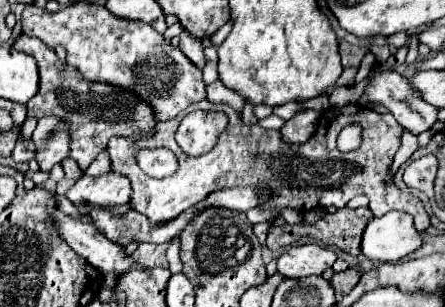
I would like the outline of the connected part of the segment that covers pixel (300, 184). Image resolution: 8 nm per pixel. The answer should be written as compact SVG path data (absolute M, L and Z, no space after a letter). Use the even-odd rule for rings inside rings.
M203 99L197 105L191 105L191 109L185 109L189 115L191 111L221 111L229 117L229 123L225 131L219 135L215 147L199 157L189 157L181 151L181 147L175 141L175 131L181 121L169 119L169 121L159 121L157 133L149 137L141 137L137 143L133 143L131 138L112 137L107 145L109 157L111 157L111 173L121 173L131 181L131 197L129 205L133 211L145 215L151 225L163 225L183 213L185 209L197 205L199 201L207 199L209 193L235 187L235 185L269 185L273 189L273 197L263 203L267 209L283 209L283 207L293 207L297 211L311 211L311 209L323 209L329 205L335 207L345 207L353 197L365 195L369 197L371 205L369 209L373 211L375 217L381 217L393 209L407 211L415 219L415 227L419 231L425 231L429 223L429 215L423 207L423 203L413 197L411 193L399 191L393 185L393 175L391 175L391 165L393 157L401 145L401 135L403 129L399 131L381 131L385 127L383 115L375 113L373 109L361 107L361 105L345 105L341 109L331 107L323 113L317 131L313 137L303 143L303 145L287 145L281 141L279 131L271 129L261 129L259 125L247 127L241 117L229 107L229 105L215 105ZM357 123L363 127L361 135L361 145L357 151L351 153L341 153L337 149L337 137L343 127ZM137 149L169 149L177 155L179 159L179 169L173 173L173 177L163 177L163 179L153 179L147 173L143 173L135 161L135 151Z

